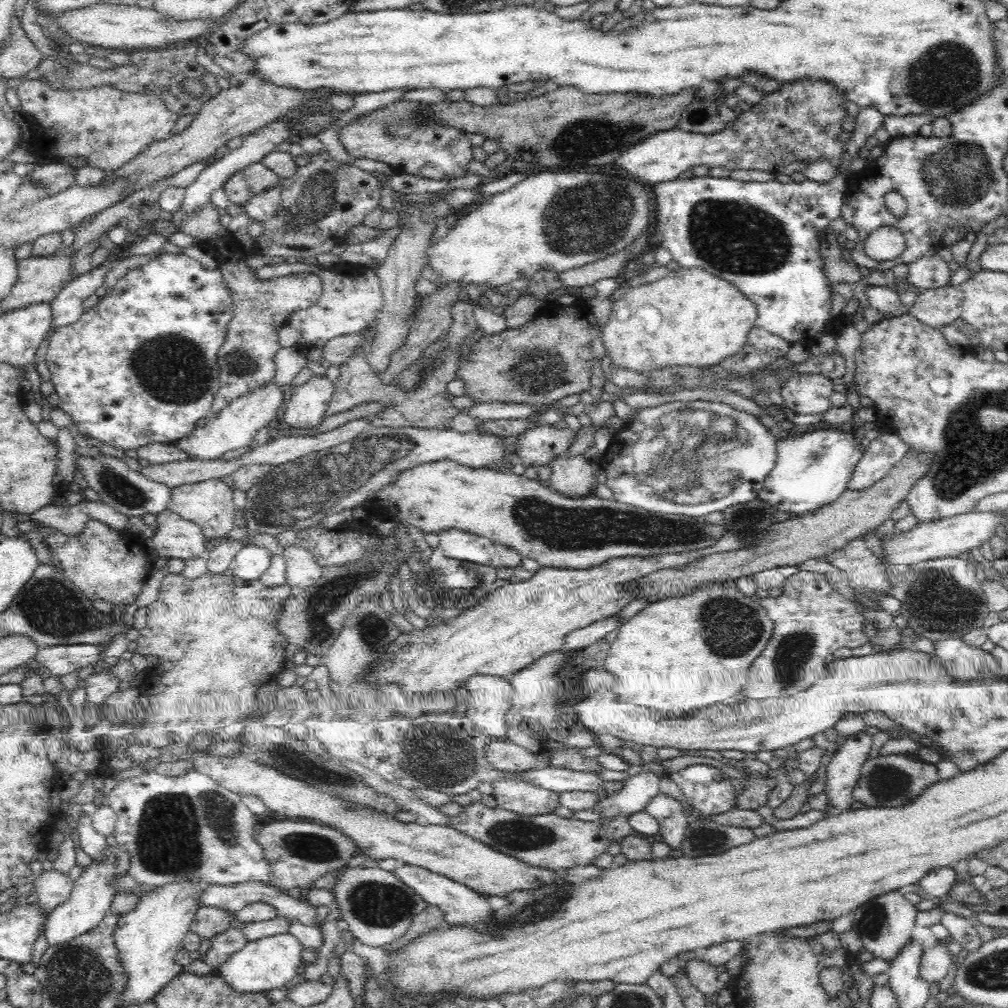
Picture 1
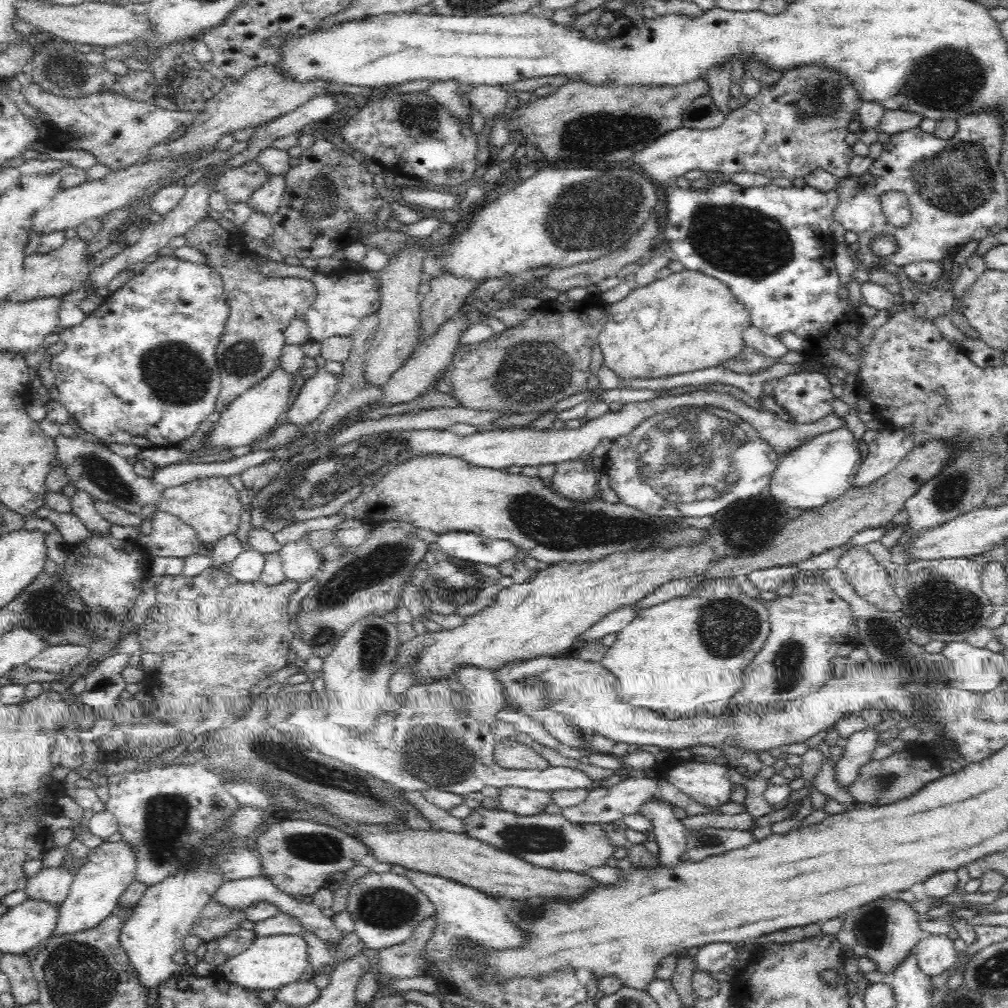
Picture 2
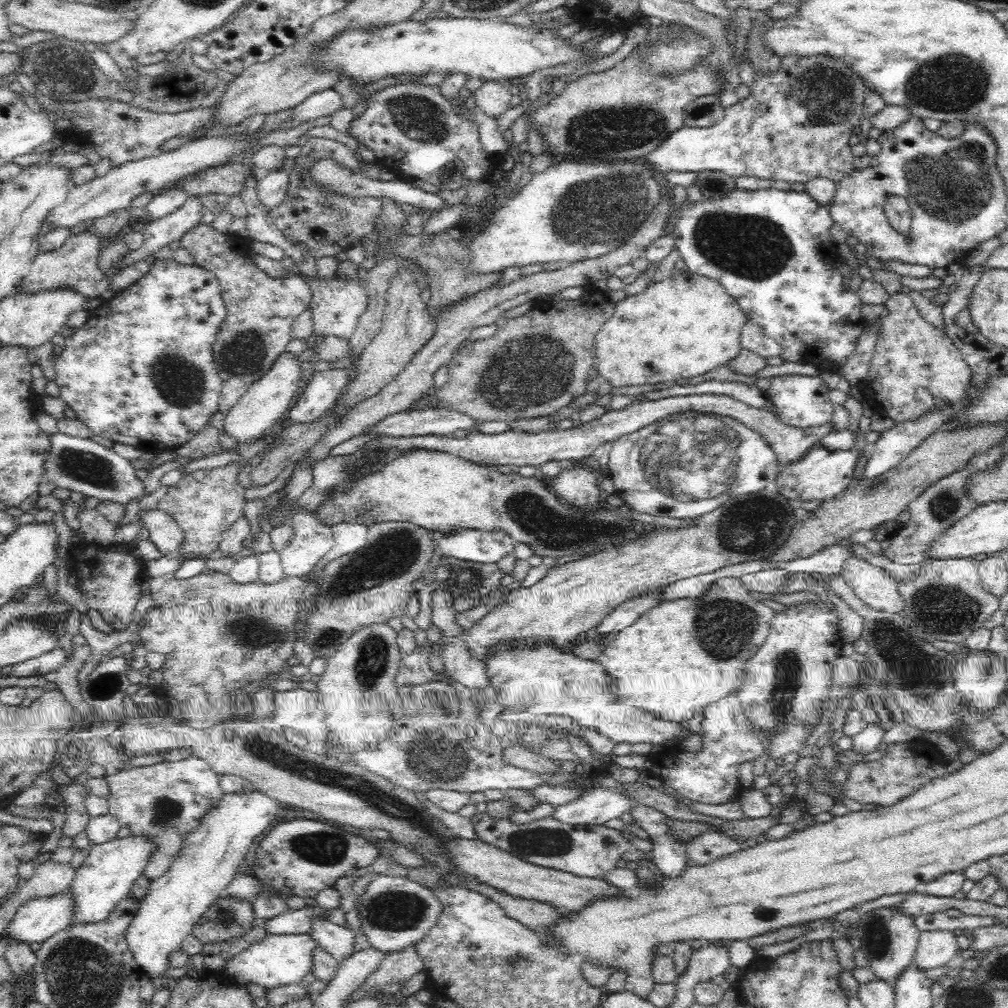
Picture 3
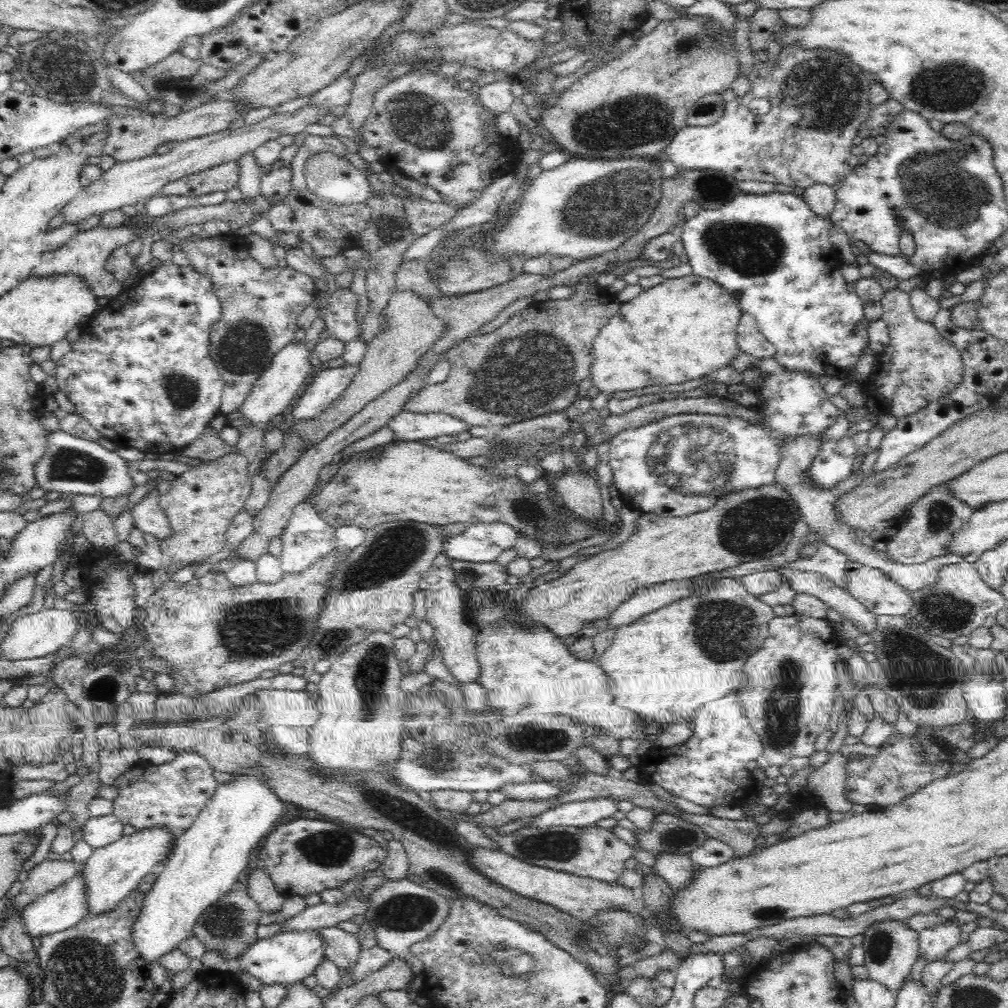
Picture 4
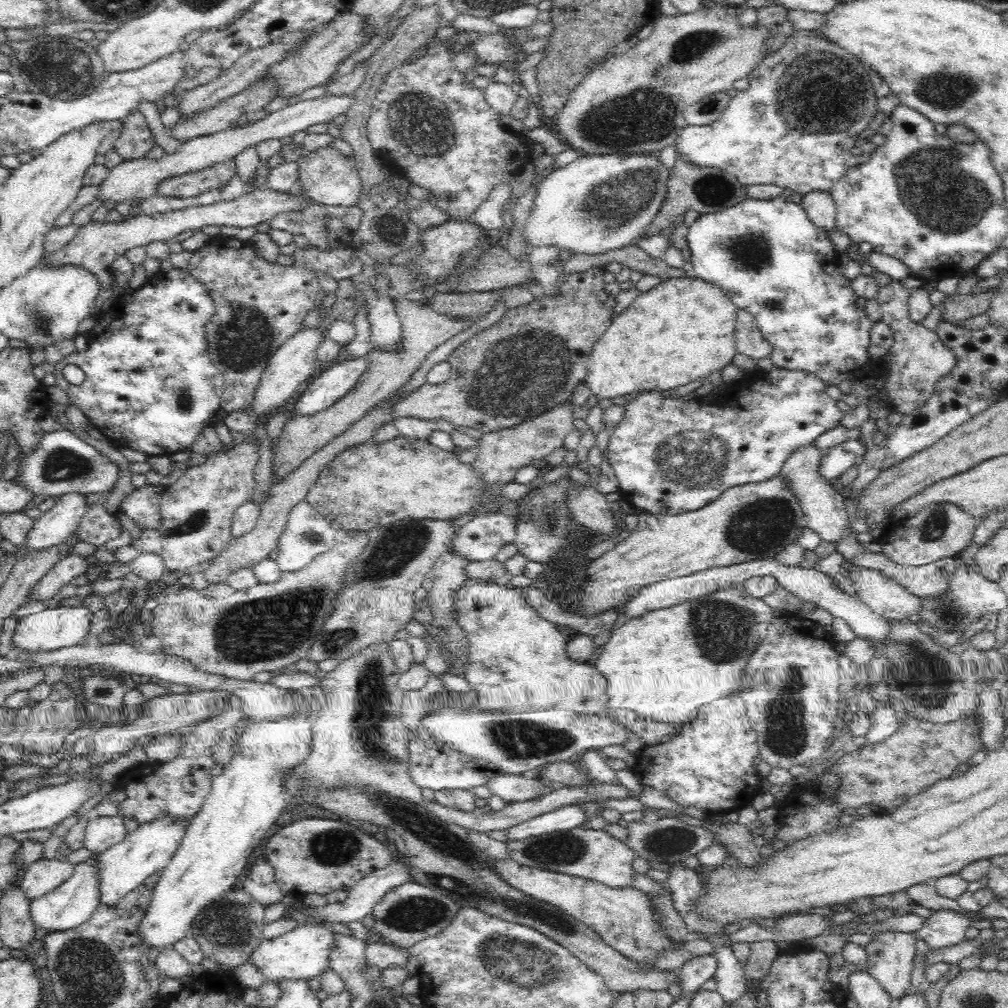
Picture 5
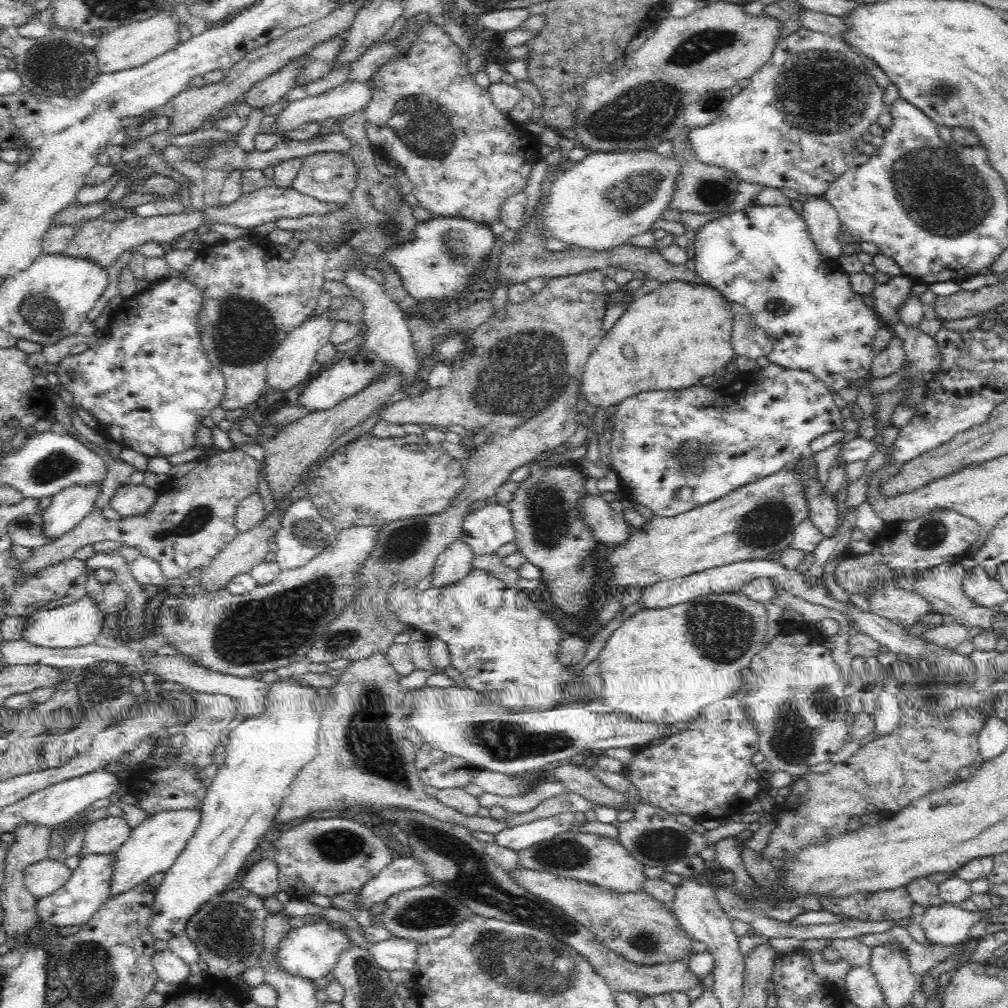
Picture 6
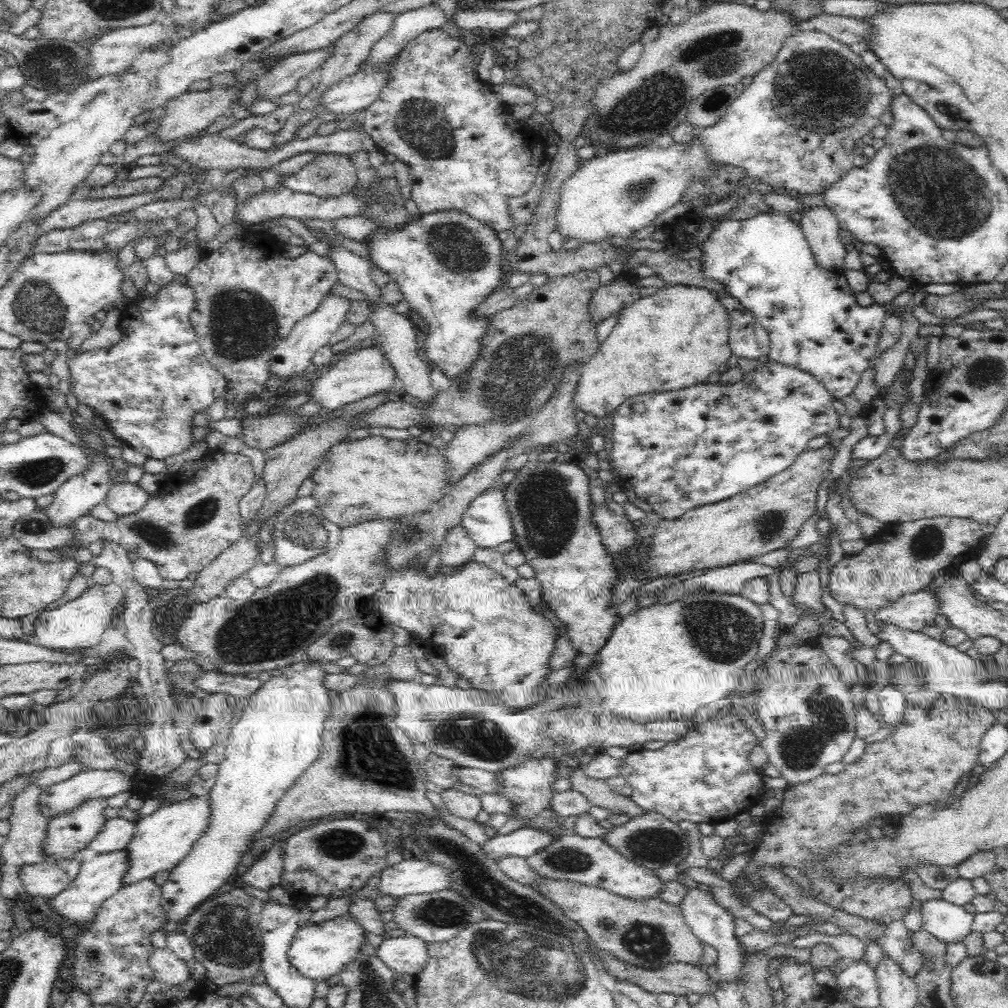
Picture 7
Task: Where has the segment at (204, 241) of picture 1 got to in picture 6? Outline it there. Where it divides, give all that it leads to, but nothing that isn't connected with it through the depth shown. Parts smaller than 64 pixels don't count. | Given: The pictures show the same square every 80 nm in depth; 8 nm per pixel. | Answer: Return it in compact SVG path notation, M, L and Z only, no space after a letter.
M254 233L244 238L214 238L182 274L202 293L203 308L197 315L197 330L206 358L225 378L222 408L251 408L261 404L267 388L267 364L280 343L318 308L326 283L341 281L346 266L361 266L348 246L322 252L313 241L301 242L291 260L283 260L269 248L266 236Z

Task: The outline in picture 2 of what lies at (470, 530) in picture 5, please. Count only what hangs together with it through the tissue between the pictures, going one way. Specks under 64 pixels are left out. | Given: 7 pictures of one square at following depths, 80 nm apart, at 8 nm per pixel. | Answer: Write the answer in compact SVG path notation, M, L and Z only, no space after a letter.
M445 532L437 538L444 556L498 566L504 560L516 560L515 544L509 540L488 539L475 532Z

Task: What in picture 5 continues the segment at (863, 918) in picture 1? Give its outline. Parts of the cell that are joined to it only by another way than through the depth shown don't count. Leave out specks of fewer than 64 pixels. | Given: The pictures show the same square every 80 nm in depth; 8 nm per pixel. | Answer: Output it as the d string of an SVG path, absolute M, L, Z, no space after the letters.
M888 932L876 934L874 942L865 947L868 957L865 968L882 985L891 1001L911 992L915 943L912 933Z

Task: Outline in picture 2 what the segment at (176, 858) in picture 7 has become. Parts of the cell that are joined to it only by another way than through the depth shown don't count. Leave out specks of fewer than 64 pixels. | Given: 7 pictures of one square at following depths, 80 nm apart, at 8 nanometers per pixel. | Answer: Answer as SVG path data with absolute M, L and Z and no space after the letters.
M103 841L88 853L86 862L74 875L68 896L59 908L59 917L53 936L74 934L86 928L93 928L106 920L117 907L122 893L133 882L136 872L136 851L127 842Z

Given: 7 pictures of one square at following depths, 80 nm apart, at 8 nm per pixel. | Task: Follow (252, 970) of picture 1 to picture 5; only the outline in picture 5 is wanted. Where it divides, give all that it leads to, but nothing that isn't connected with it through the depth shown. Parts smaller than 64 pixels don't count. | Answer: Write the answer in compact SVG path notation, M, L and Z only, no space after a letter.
M316 923L298 925L277 938L265 939L251 956L251 964L262 972L265 982L276 980L310 980L323 975L331 963L336 934L325 925Z

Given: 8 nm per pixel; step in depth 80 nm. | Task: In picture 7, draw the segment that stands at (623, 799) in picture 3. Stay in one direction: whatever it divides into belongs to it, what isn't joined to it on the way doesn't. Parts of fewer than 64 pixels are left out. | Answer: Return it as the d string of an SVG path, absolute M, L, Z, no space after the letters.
M520 827L508 835L495 836L480 845L482 853L492 859L496 865L506 857L523 859L534 856L538 851L552 844L552 835L538 829Z

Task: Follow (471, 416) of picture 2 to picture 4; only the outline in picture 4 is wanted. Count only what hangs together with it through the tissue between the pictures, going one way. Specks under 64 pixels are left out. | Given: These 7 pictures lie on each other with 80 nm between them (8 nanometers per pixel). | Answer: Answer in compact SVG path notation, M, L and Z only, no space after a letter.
M400 411L387 424L394 431L395 439L404 441L427 441L444 434L466 436L469 426L444 413L416 414Z

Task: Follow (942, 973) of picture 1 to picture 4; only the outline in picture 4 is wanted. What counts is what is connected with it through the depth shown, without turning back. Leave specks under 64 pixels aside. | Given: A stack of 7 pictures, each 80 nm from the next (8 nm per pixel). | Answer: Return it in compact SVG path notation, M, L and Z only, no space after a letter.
M954 916L942 918L940 924L924 928L919 933L919 950L928 962L940 960L944 952L961 942L961 925Z

